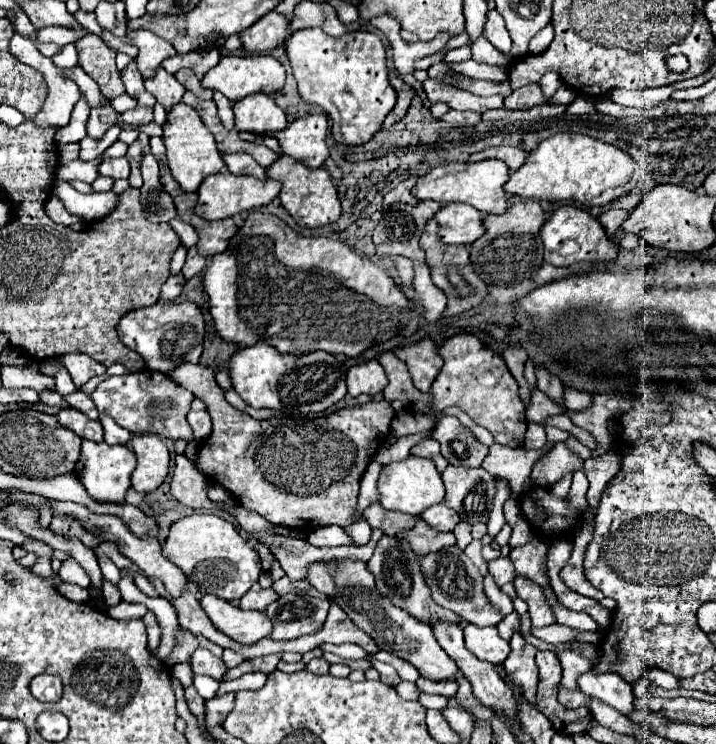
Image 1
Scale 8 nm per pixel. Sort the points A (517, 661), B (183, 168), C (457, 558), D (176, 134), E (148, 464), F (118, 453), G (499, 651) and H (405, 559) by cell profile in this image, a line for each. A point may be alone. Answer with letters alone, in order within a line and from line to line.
A
B D
C
E
F
G
H

